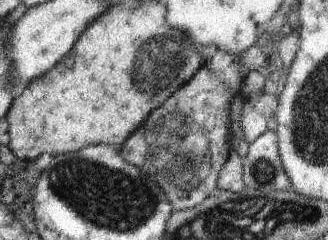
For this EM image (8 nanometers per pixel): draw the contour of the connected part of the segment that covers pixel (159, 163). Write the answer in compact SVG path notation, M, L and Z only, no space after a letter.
M217 51L184 86L150 112L119 150L120 158L154 178L174 211L194 208L218 193L218 176L232 150L228 140L231 102L240 93L245 76L240 74L239 55Z

